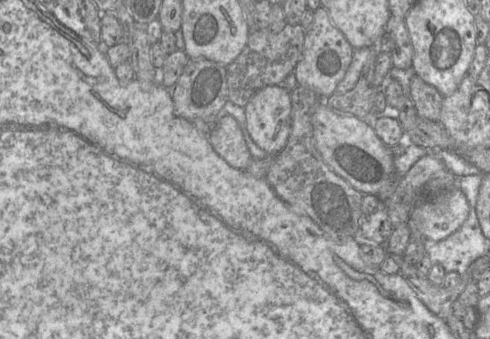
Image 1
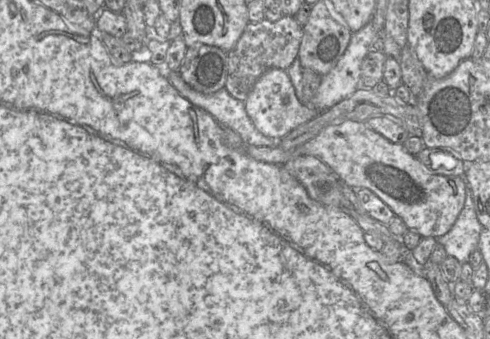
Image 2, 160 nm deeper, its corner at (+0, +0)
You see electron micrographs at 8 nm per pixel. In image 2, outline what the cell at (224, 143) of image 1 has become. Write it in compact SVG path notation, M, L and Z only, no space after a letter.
M346 120L339 124L329 125L314 138L291 150L283 150L279 146L257 147L246 144L234 130L227 127L222 128L225 142L230 148L244 152L260 162L284 165L288 160L300 155L318 157L348 186L372 191L393 211L395 216L404 221L408 229L417 232L422 237L439 238L445 235L452 228L465 203L466 180L464 177L440 175L428 170L416 156L407 152L403 144L391 142L369 128L365 122Z

